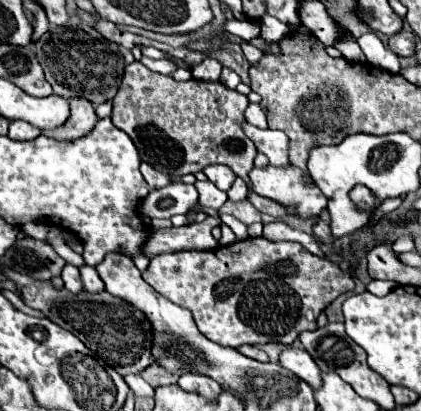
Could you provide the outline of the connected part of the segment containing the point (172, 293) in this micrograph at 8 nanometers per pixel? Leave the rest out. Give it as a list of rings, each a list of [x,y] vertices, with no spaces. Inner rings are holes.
[[[264,237],[236,241],[232,245],[216,247],[212,251],[178,251],[178,253],[156,255],[156,259],[150,261],[150,267],[144,273],[144,279],[162,297],[192,311],[194,323],[198,325],[200,333],[204,333],[210,341],[226,345],[226,347],[234,347],[234,349],[244,343],[262,345],[270,341],[292,345],[302,331],[318,327],[316,319],[320,311],[326,309],[326,305],[330,305],[340,293],[354,289],[354,281],[350,273],[344,273],[338,265],[330,263],[328,259],[312,255],[300,243],[288,243],[288,241],[276,243]],[[274,279],[278,281],[282,279],[282,283],[276,285]]]

